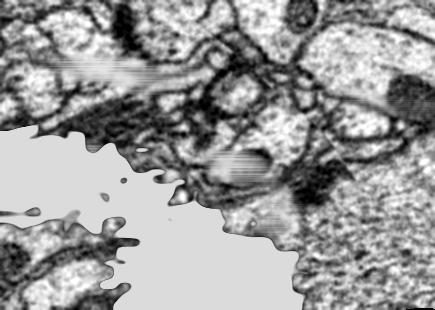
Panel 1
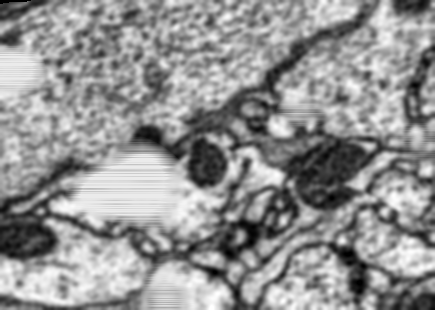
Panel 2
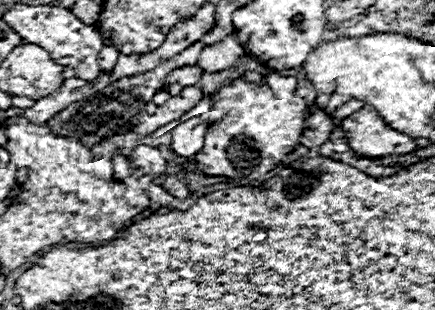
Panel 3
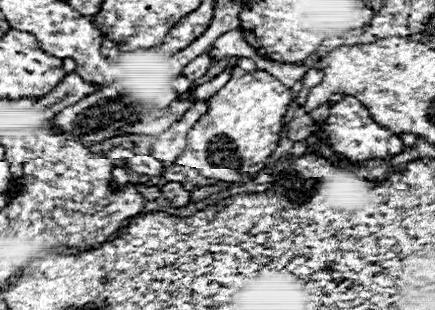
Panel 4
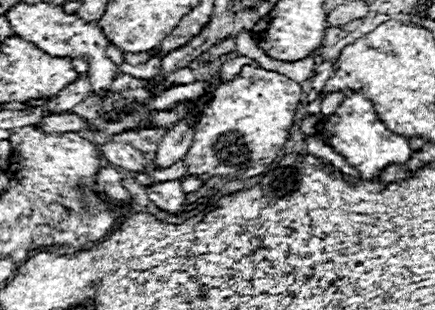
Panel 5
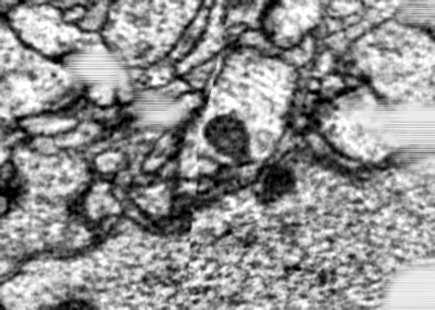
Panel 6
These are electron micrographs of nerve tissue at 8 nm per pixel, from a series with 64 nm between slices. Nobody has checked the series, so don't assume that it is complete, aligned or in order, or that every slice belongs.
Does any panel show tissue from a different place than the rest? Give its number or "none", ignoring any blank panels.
none

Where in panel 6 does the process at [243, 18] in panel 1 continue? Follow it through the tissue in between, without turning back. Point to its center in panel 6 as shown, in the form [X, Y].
[300, 8]

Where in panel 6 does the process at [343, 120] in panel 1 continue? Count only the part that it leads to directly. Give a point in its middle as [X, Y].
[357, 121]

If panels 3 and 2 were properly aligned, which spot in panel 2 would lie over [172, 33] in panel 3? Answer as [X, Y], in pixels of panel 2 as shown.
[285, 270]

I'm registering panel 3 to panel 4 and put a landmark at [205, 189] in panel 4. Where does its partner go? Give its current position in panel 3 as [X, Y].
[201, 182]

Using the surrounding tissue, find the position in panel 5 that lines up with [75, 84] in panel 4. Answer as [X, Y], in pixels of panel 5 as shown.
[84, 83]

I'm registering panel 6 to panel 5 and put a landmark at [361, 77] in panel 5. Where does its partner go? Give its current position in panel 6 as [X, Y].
[364, 71]

